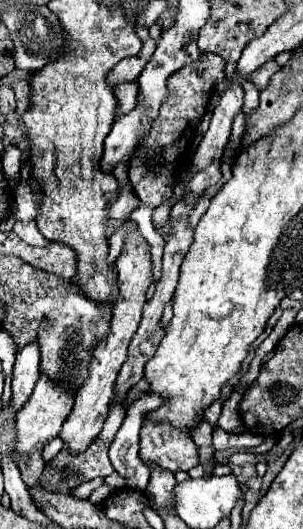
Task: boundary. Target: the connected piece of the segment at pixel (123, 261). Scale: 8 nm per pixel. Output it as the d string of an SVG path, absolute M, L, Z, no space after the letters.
M132 229L124 237L124 249L120 257L116 259L116 271L118 271L118 287L120 287L120 297L112 307L112 321L110 321L110 333L108 337L96 347L92 363L90 363L90 377L78 391L74 399L74 407L70 415L66 417L60 439L68 447L70 453L82 453L90 447L90 443L98 437L106 417L108 417L108 405L110 397L114 395L114 381L118 375L118 369L126 361L126 349L132 339L132 335L138 329L140 317L142 317L142 307L146 303L146 291L152 283L152 257L150 257L150 245L148 241L140 235L138 229Z

